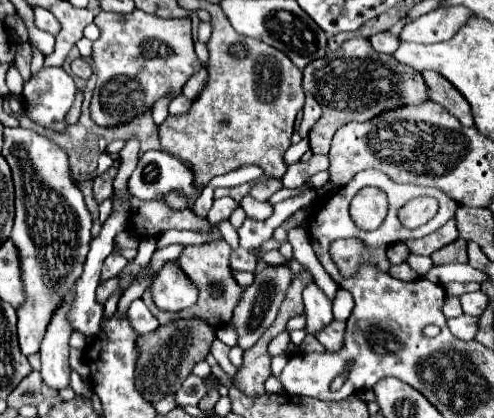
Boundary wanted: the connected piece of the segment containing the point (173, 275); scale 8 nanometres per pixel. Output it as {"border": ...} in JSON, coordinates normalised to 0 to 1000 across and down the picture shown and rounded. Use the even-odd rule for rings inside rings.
{"border":[[[340,627],[308,670],[308,713],[328,742],[360,746],[368,737],[381,737],[397,722],[401,694],[377,665],[377,656],[360,641],[356,627]]]}

